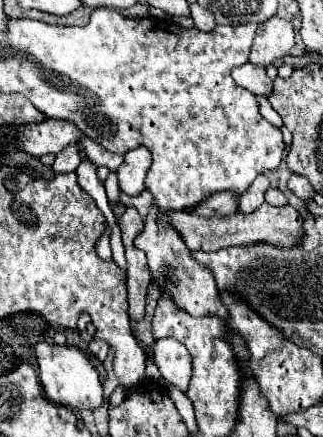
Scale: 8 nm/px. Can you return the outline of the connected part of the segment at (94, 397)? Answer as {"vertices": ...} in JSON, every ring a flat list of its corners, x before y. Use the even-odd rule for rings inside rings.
{"vertices":[[41,341,35,347,35,353,37,353,41,385,49,401,53,401,55,405,71,407,71,409,97,409,103,405,101,377,81,349,69,347,69,345,49,345]]}

